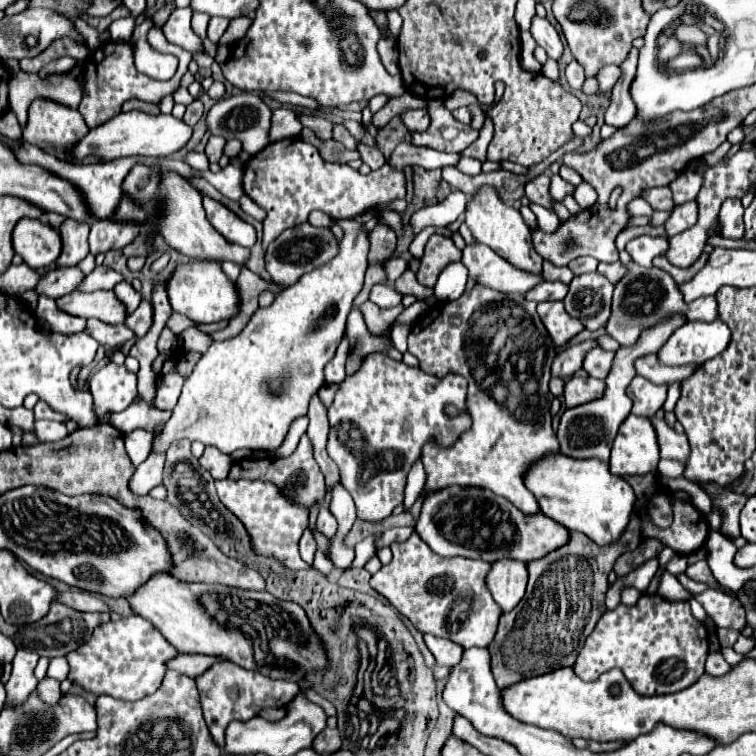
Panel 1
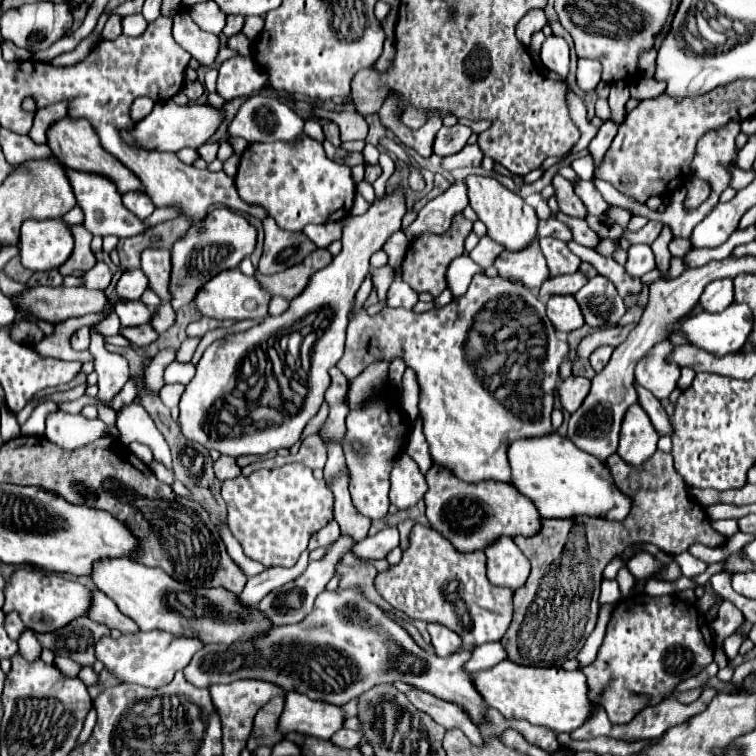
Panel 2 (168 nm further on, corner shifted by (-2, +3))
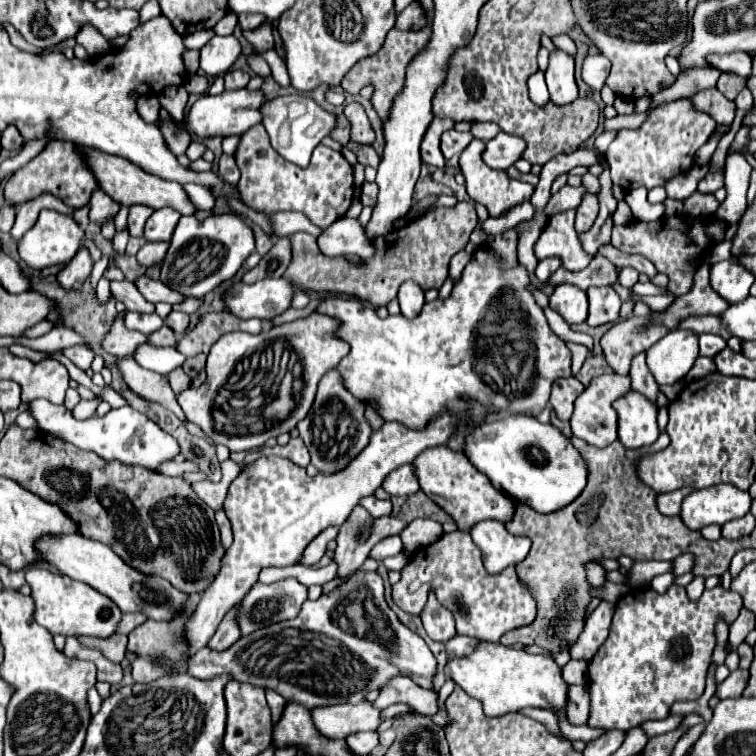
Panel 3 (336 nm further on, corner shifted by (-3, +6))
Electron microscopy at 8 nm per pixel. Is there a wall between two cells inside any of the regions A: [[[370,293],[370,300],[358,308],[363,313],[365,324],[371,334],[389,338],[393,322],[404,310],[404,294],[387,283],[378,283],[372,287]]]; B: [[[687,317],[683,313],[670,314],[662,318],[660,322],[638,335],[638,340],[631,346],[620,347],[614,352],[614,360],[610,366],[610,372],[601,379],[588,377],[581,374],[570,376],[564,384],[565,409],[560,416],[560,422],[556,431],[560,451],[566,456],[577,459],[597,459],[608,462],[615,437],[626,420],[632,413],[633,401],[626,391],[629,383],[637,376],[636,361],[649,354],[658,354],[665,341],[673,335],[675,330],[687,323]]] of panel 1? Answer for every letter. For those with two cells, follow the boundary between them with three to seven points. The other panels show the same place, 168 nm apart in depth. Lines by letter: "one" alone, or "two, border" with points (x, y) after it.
A: two, border (369, 301), (373, 301), (381, 307), (401, 305)
B: two, border (604, 381), (604, 389), (599, 397), (567, 409)

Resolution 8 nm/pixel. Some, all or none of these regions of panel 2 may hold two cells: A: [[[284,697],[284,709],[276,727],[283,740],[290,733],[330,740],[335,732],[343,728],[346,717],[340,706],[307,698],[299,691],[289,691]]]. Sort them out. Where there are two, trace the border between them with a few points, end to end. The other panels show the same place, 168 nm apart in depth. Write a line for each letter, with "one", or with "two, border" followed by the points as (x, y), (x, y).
A: one

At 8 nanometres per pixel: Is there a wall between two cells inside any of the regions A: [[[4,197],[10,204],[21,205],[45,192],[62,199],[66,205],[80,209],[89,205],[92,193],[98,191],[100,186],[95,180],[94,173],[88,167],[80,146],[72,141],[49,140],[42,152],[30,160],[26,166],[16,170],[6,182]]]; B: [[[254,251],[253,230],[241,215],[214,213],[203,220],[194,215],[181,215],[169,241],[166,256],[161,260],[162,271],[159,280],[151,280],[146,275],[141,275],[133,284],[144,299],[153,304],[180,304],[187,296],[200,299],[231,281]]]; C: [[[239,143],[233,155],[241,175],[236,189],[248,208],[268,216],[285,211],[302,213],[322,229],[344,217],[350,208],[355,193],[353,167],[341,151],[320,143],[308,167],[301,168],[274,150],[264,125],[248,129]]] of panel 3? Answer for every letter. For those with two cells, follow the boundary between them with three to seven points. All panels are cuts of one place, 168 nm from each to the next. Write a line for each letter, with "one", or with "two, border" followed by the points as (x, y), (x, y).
A: one
B: two, border (159, 280), (172, 288), (185, 297)
C: one

